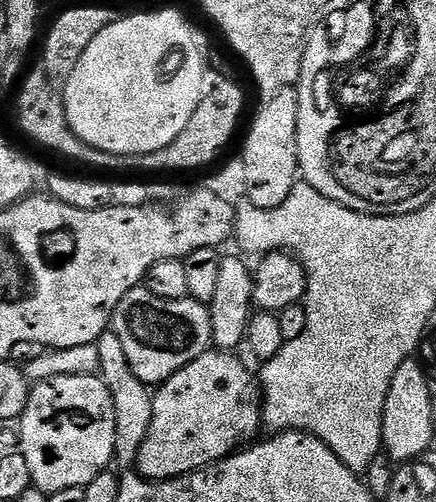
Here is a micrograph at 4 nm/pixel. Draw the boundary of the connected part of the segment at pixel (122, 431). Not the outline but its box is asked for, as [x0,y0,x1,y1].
[96,330,153,461]

